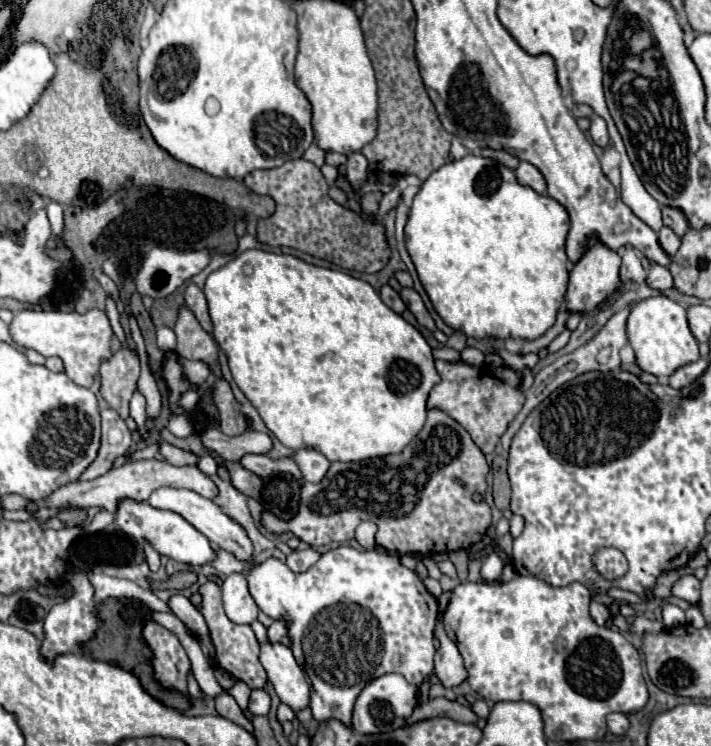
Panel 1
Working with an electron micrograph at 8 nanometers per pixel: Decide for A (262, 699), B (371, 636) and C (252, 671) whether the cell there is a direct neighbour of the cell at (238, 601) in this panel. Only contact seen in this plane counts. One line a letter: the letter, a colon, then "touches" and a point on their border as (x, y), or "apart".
A: apart
B: touches (250, 593)
C: touches (226, 614)

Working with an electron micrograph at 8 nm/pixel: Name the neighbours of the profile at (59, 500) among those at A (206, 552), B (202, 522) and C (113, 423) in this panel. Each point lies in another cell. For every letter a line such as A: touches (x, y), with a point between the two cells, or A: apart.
A: touches (130, 499)
B: touches (180, 488)
C: touches (96, 477)

